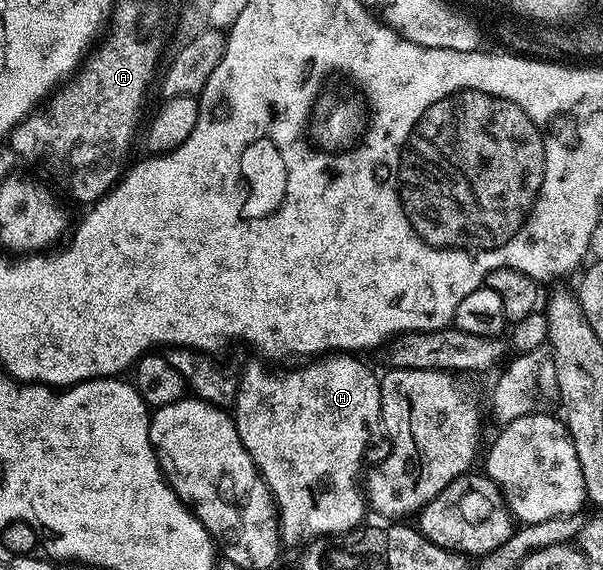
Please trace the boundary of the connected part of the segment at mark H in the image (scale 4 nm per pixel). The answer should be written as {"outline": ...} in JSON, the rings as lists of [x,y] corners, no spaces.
{"outline":[[[326,355],[303,365],[303,369],[290,369],[287,373],[269,373],[258,365],[248,366],[246,374],[238,377],[238,394],[232,406],[240,443],[244,443],[274,498],[283,546],[302,547],[311,541],[333,539],[363,524],[368,502],[360,484],[362,460],[370,441],[370,425],[377,426],[382,416],[379,378],[362,359],[354,355]]]}

